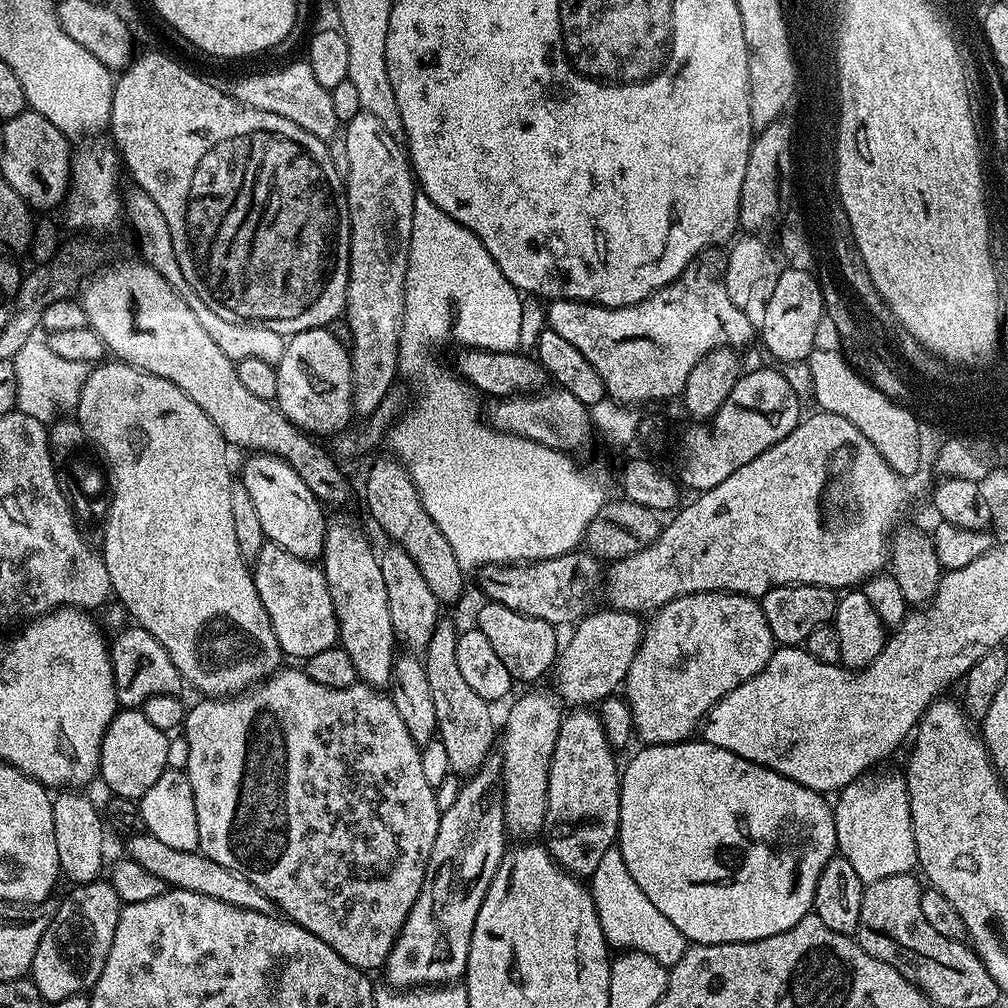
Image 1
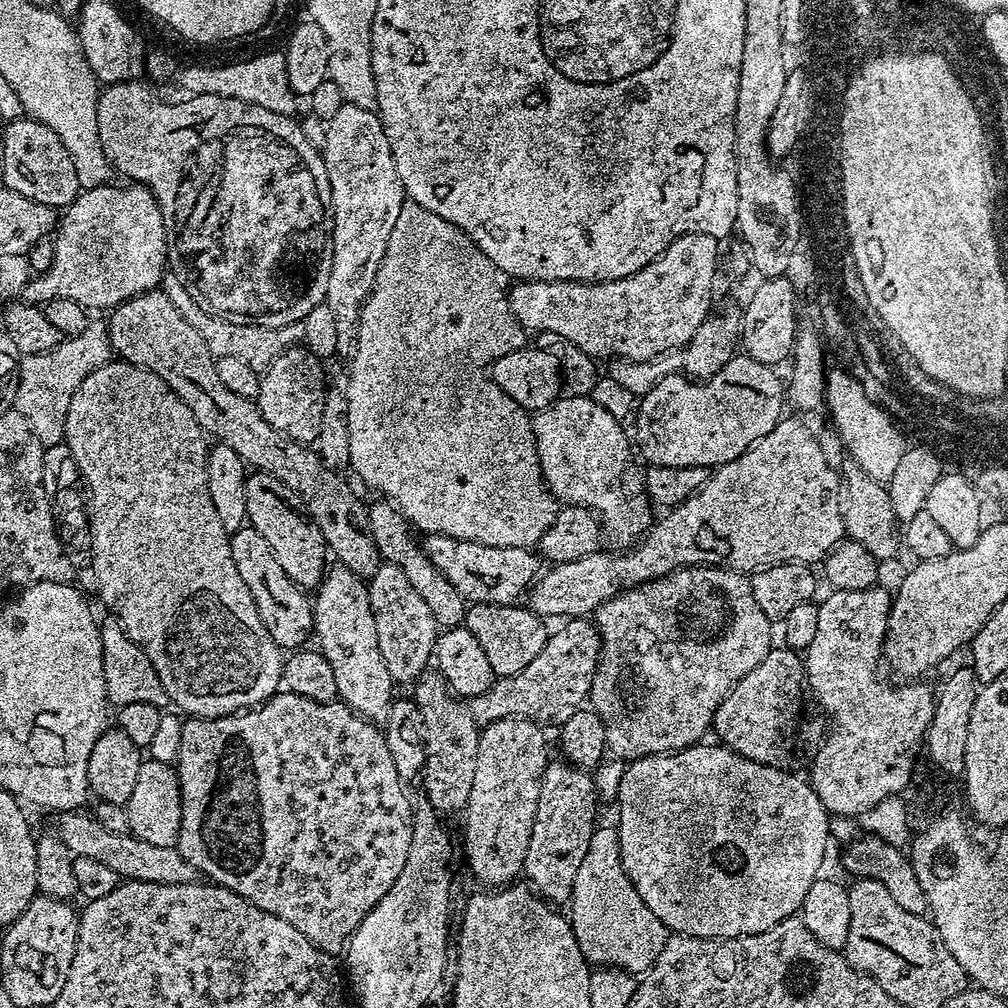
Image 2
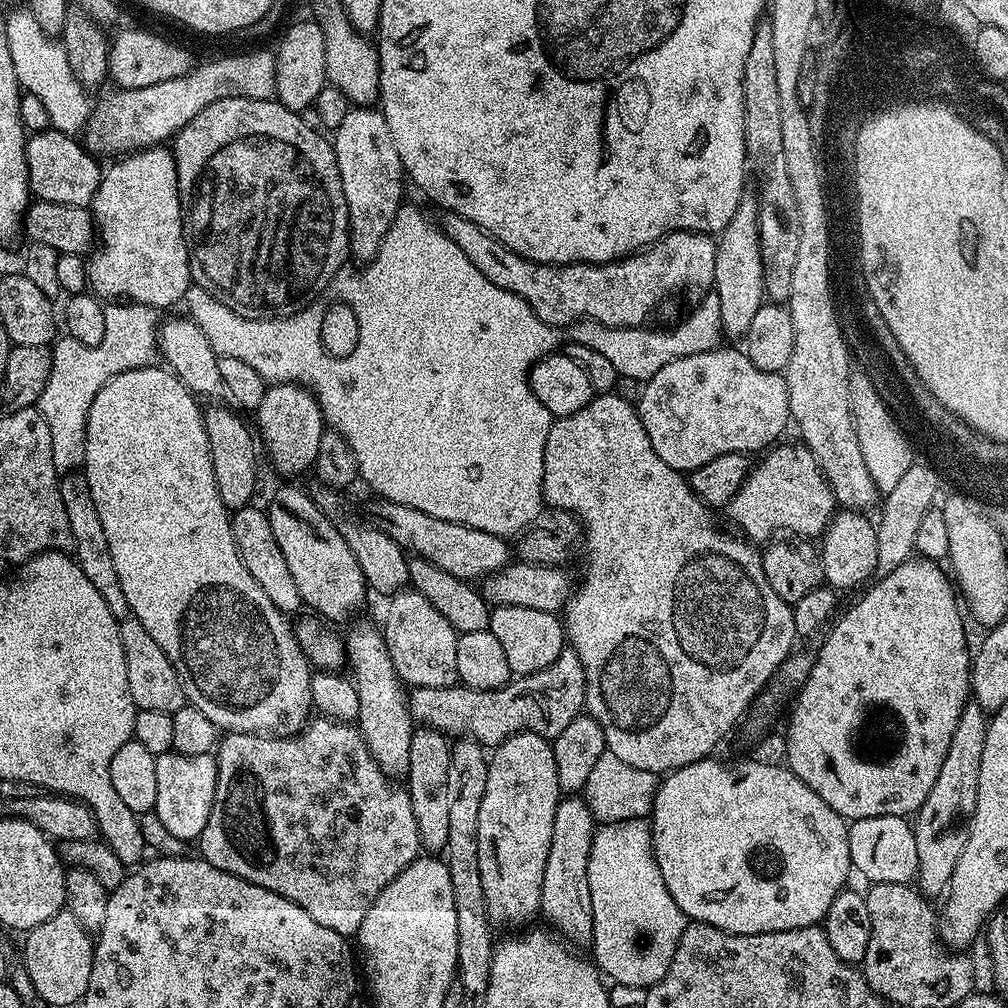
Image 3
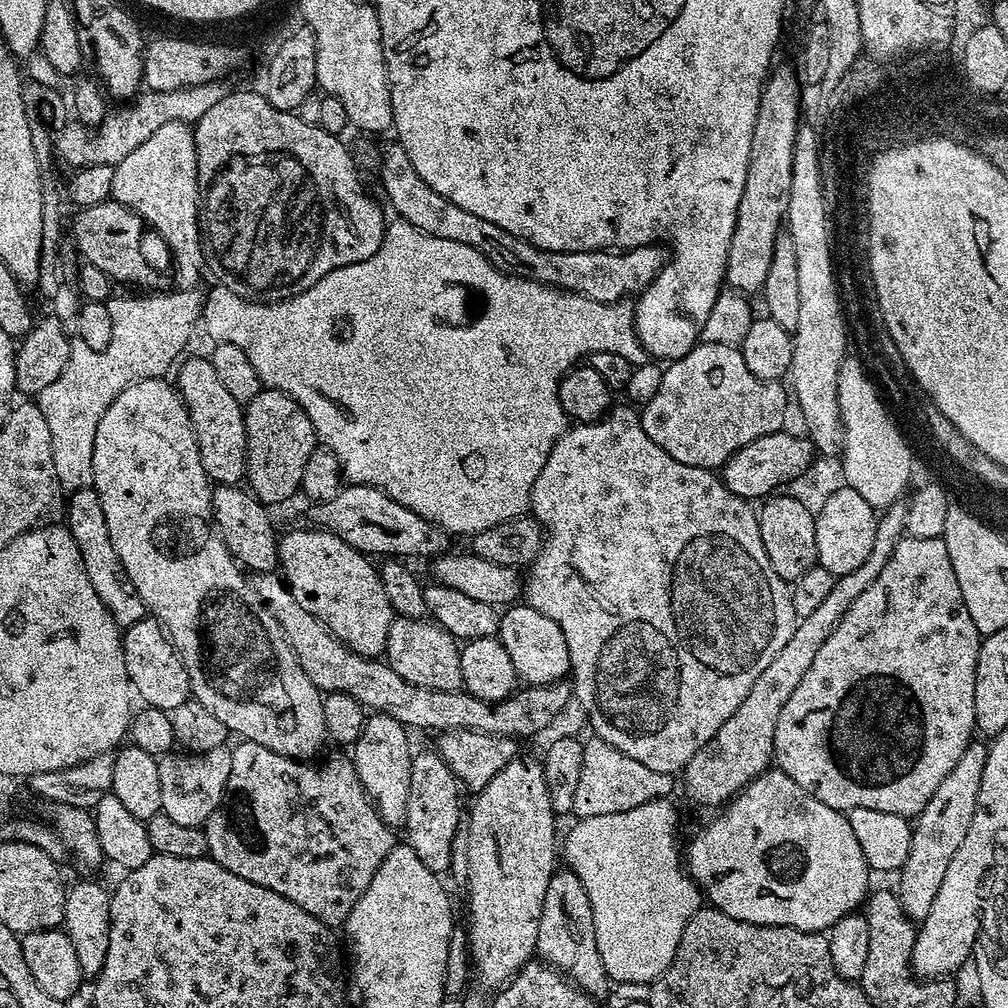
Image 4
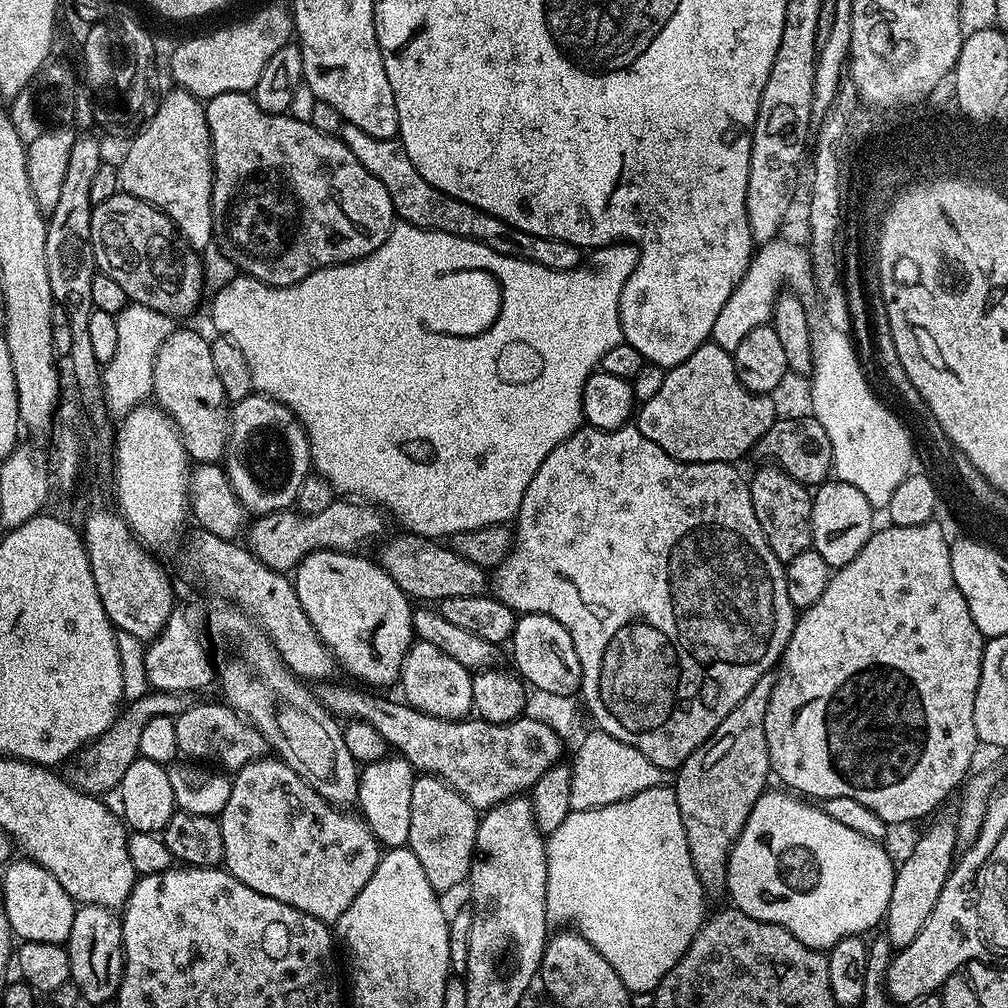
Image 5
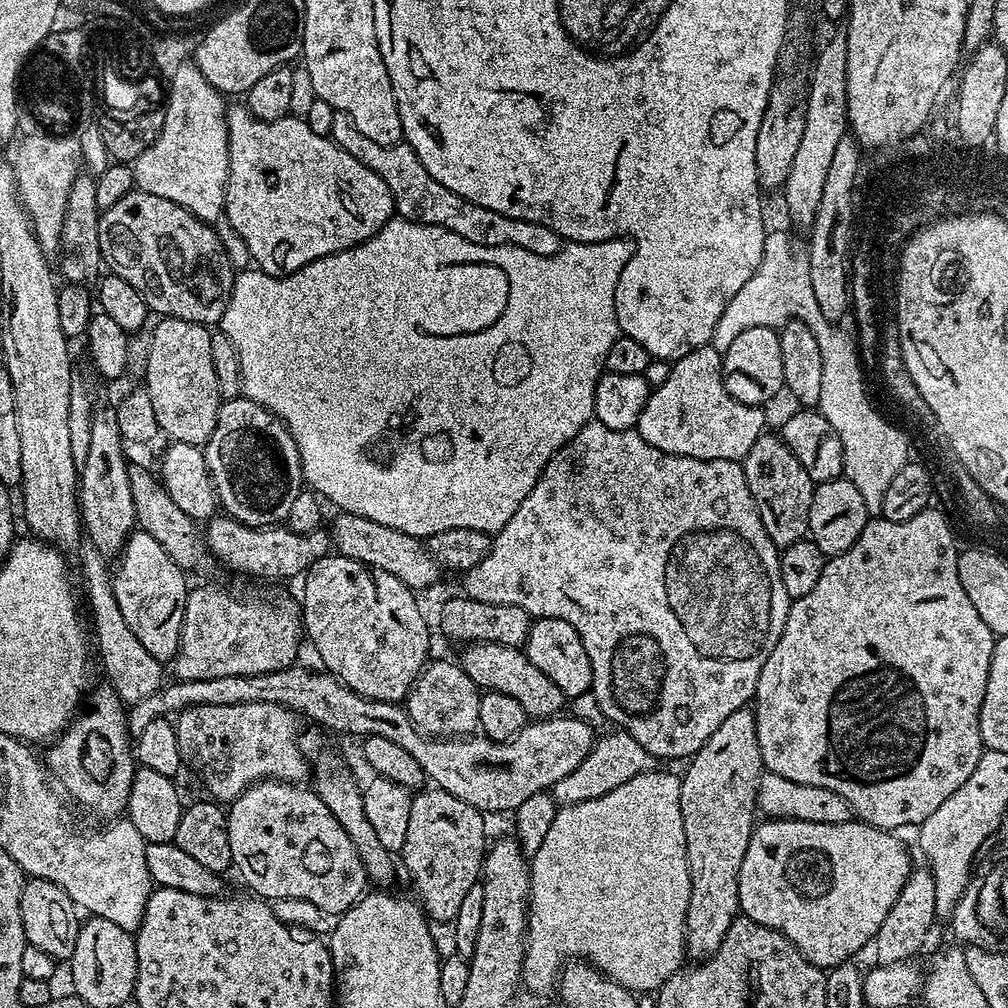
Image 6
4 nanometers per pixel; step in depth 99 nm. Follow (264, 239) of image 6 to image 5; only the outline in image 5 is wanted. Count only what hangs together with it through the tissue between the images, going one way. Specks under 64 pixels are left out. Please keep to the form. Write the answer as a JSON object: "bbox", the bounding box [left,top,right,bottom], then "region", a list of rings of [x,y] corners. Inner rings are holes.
{"bbox":[204,92,397,288],"region":[[[227,92],[218,94],[214,99],[207,101],[204,113],[208,122],[208,129],[212,135],[212,231],[215,243],[219,245],[225,256],[233,261],[237,269],[243,275],[252,276],[263,284],[269,284],[275,288],[285,288],[291,284],[302,282],[310,274],[314,274],[319,268],[328,268],[332,264],[349,264],[351,260],[360,260],[369,256],[390,234],[392,225],[397,219],[396,212],[392,209],[392,199],[382,182],[374,178],[350,154],[350,150],[339,135],[320,133],[314,126],[306,121],[298,121],[292,115],[276,115],[266,113],[258,106],[252,94],[247,92]]]}

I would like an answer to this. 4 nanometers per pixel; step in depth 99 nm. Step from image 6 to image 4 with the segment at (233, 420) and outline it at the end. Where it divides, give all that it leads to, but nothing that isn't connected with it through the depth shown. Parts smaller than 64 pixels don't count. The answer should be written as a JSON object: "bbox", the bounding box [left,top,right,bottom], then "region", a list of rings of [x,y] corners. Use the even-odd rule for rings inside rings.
{"bbox":[244,388,318,506],"region":[[[264,388],[244,408],[246,426],[246,477],[247,487],[265,506],[280,504],[300,492],[302,470],[318,441],[316,431],[302,406],[284,392]]]}

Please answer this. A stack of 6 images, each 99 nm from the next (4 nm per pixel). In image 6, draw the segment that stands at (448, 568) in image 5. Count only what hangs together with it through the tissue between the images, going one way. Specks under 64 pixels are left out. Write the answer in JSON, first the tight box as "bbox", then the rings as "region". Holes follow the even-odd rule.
{"bbox":[330,511,442,590],"region":[[[337,511],[335,515],[330,535],[332,547],[339,555],[354,558],[354,562],[362,562],[378,570],[386,570],[386,574],[394,574],[394,578],[413,590],[430,587],[442,575],[440,565],[434,562],[427,547],[417,537],[382,526],[382,522],[370,522],[370,518],[362,518],[358,514]]]}

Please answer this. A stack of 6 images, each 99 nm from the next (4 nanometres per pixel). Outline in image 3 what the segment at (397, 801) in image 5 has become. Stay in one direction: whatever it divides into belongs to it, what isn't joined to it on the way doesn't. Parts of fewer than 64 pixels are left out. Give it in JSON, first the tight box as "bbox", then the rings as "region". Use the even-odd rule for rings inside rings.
{"bbox":[343,624,414,777],"region":[[[356,624],[343,637],[347,667],[352,667],[350,679],[358,692],[358,731],[368,753],[384,775],[403,777],[408,770],[410,738],[414,731],[412,715],[408,713],[402,681],[396,675],[383,631],[372,624]]]}

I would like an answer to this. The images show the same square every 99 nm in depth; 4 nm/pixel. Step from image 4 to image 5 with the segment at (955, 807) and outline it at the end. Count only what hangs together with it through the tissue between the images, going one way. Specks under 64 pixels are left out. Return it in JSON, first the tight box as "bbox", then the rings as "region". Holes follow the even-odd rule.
{"bbox":[882,819,958,950],"region":[[[933,819],[933,824],[917,838],[916,845],[908,852],[908,857],[902,862],[899,861],[896,870],[894,890],[890,890],[890,906],[882,921],[883,928],[888,930],[886,939],[896,950],[910,946],[914,938],[918,937],[930,912],[934,910],[935,903],[938,902],[938,896],[958,856],[955,823],[951,819],[935,820]]]}

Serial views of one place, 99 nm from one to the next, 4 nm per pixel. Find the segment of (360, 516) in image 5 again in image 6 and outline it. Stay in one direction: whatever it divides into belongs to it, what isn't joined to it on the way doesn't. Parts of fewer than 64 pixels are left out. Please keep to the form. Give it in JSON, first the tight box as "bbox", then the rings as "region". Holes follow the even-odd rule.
{"bbox":[206,514,333,580],"region":[[[227,514],[213,516],[207,521],[206,528],[206,547],[215,559],[217,556],[226,567],[233,568],[236,572],[245,572],[248,576],[262,576],[268,580],[288,580],[296,575],[299,577],[307,573],[311,564],[333,551],[331,535],[324,530],[303,536],[286,526],[251,528]]]}

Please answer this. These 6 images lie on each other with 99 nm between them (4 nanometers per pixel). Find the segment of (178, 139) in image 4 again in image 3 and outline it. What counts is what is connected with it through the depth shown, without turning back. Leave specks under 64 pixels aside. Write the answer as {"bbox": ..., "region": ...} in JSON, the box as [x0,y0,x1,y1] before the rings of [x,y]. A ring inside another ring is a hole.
{"bbox":[86,146,194,310],"region":[[[153,146],[133,151],[121,159],[124,160],[121,164],[114,165],[109,172],[107,169],[101,175],[96,197],[90,205],[98,229],[98,243],[91,249],[92,257],[89,255],[86,263],[87,287],[105,301],[148,304],[163,310],[179,300],[181,303],[193,283],[194,264],[190,259],[190,244],[188,248],[184,241],[184,212],[180,209],[182,184],[178,179],[178,163],[175,155],[166,149],[164,146]]]}

